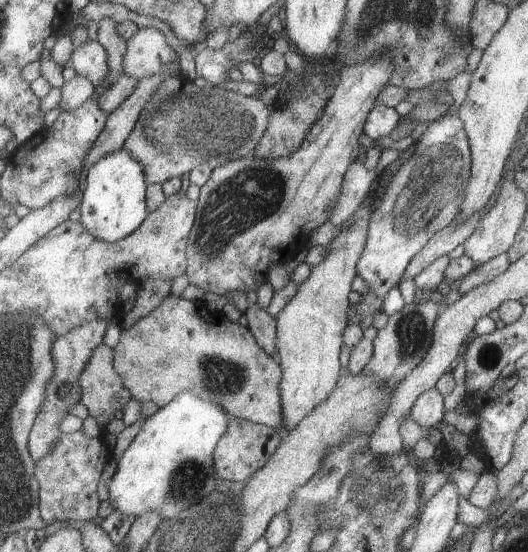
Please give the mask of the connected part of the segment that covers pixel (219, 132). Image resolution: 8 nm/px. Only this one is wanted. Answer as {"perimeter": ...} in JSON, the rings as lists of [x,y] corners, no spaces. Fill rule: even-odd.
{"perimeter":[[[178,75],[164,80],[163,84],[152,96],[152,102],[144,107],[141,119],[134,132],[127,138],[126,148],[132,156],[144,164],[146,182],[163,184],[174,177],[190,173],[196,166],[204,162],[213,168],[222,166],[230,161],[238,160],[253,154],[255,148],[263,140],[271,121],[271,110],[267,103],[259,96],[247,97],[230,91],[227,87],[208,85],[200,89],[200,94],[182,94],[187,79]]]}

